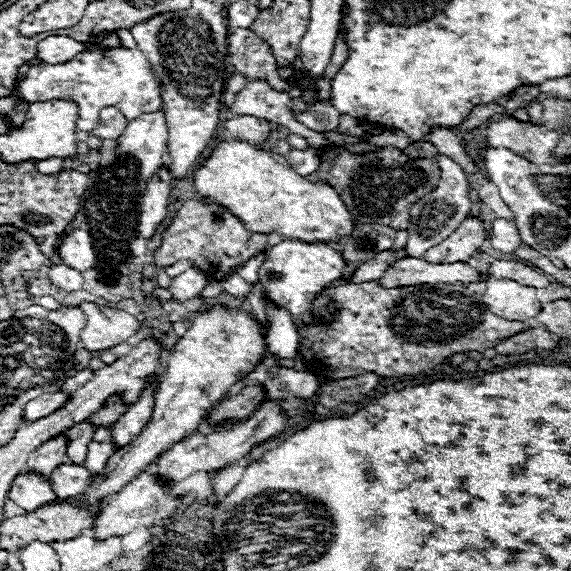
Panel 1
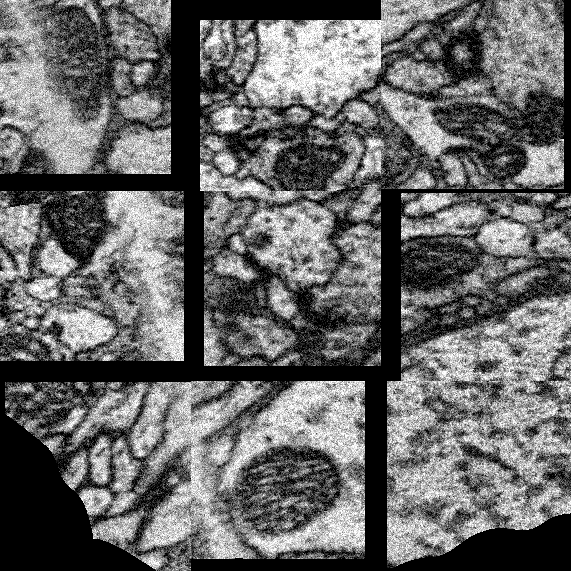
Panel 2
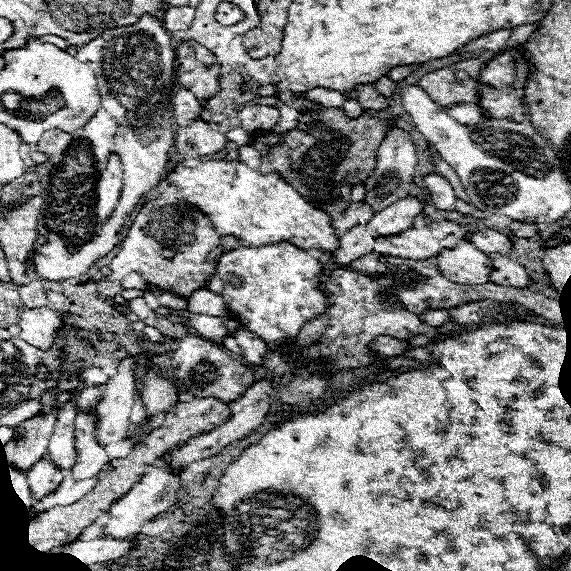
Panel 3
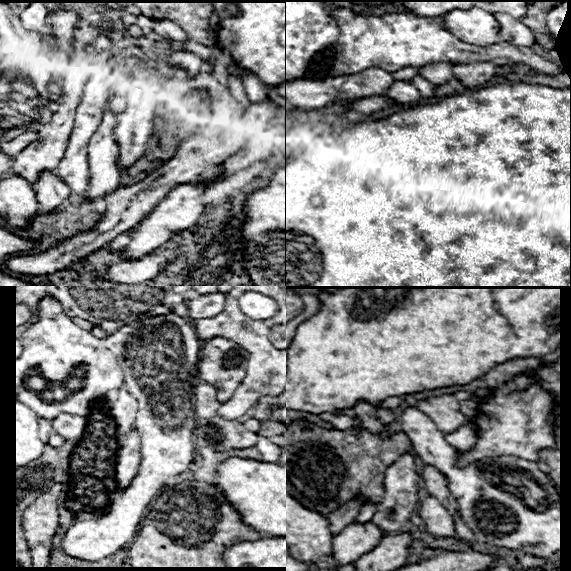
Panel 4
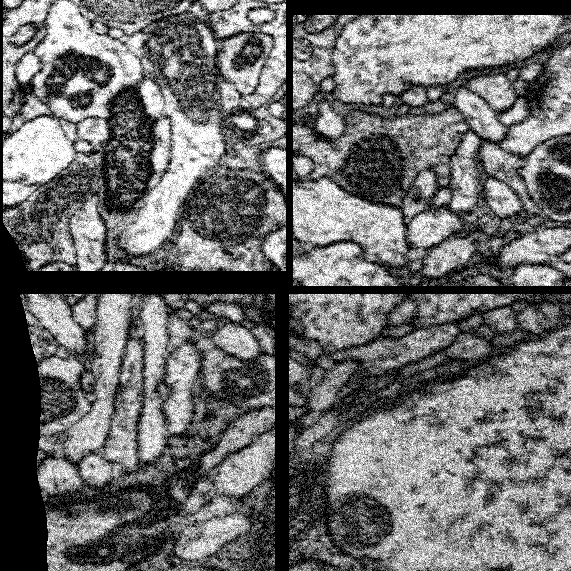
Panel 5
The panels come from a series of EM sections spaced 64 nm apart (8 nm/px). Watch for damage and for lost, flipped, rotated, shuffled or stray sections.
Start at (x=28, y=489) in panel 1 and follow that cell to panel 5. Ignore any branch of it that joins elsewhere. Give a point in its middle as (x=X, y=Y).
(x=57, y=476)

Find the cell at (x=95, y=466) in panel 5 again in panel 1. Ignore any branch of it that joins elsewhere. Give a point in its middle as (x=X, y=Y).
(x=70, y=481)

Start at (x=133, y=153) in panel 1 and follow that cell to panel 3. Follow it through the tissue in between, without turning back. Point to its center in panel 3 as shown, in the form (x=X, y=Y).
(x=101, y=132)

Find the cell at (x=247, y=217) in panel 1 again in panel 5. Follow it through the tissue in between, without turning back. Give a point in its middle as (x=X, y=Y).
(x=321, y=212)

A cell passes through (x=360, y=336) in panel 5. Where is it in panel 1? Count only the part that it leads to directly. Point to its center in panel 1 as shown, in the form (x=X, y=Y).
(x=295, y=273)

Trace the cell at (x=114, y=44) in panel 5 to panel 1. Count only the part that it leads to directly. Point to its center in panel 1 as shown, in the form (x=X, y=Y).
(x=100, y=77)

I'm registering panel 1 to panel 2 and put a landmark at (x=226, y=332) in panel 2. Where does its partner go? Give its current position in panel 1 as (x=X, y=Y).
(x=225, y=362)

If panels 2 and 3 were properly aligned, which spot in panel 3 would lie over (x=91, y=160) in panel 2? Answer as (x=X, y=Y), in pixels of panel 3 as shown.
(x=146, y=180)

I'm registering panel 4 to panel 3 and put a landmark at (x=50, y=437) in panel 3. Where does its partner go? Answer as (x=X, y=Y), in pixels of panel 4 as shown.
(x=60, y=162)

